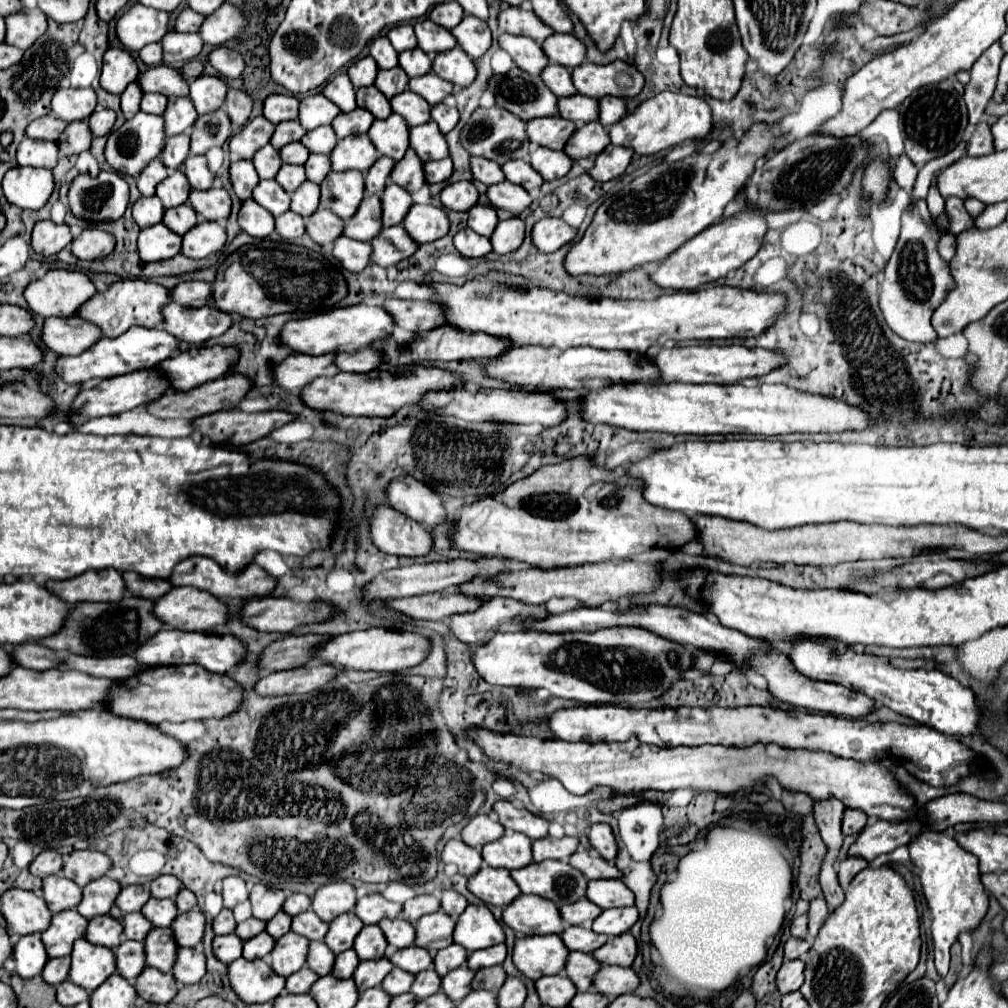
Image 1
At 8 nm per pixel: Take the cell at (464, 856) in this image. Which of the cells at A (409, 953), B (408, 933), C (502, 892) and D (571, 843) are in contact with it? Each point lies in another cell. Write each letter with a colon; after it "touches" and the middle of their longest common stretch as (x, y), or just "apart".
A: apart
B: apart
C: touches (477, 872)
D: apart

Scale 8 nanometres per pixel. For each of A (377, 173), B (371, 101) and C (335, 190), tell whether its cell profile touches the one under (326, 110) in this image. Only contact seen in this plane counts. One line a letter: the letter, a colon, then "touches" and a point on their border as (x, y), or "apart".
A: apart
B: apart
C: apart

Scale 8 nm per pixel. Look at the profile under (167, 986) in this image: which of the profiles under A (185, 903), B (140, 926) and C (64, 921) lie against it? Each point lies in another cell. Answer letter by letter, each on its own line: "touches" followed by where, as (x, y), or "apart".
A: apart
B: apart
C: apart

